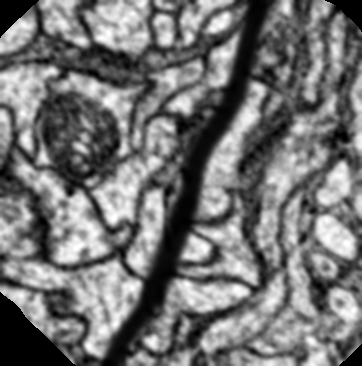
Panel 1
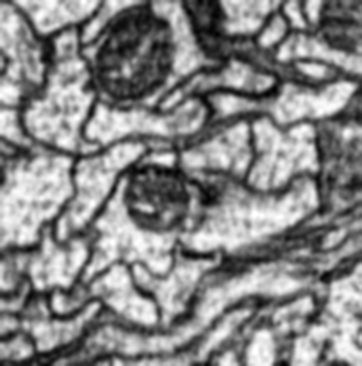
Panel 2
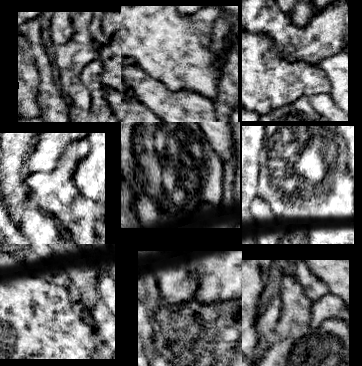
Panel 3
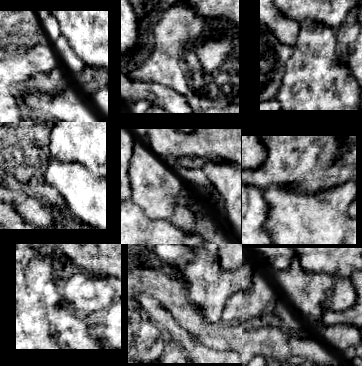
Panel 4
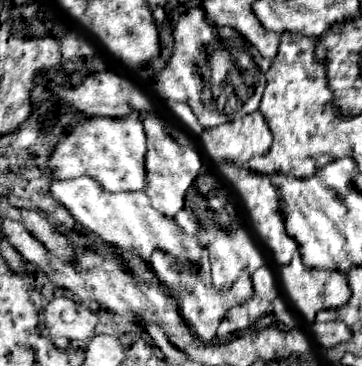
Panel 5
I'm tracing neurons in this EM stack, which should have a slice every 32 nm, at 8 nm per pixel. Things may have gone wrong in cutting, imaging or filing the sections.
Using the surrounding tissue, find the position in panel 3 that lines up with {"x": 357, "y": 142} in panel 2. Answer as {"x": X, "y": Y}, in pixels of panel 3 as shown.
{"x": 227, "y": 346}

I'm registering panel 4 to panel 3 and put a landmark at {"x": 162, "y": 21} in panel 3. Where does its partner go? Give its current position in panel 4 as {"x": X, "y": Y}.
{"x": 336, "y": 233}

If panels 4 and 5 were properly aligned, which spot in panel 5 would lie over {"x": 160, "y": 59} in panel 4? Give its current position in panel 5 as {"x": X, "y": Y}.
{"x": 173, "y": 66}

